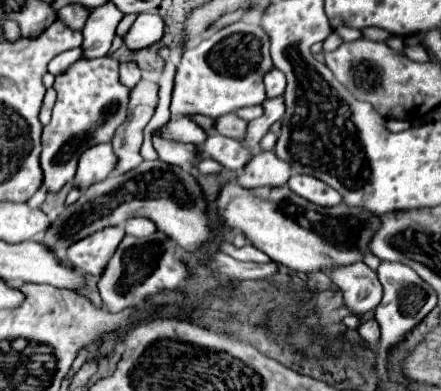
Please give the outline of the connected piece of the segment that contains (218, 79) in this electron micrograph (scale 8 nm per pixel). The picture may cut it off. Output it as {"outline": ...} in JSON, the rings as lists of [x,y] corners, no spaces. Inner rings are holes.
{"outline":[[[236,22],[220,28],[208,40],[202,40],[196,48],[186,50],[182,56],[182,68],[178,66],[170,112],[194,116],[204,114],[220,118],[244,106],[262,104],[266,98],[262,76],[272,68],[270,40],[256,24]]]}

